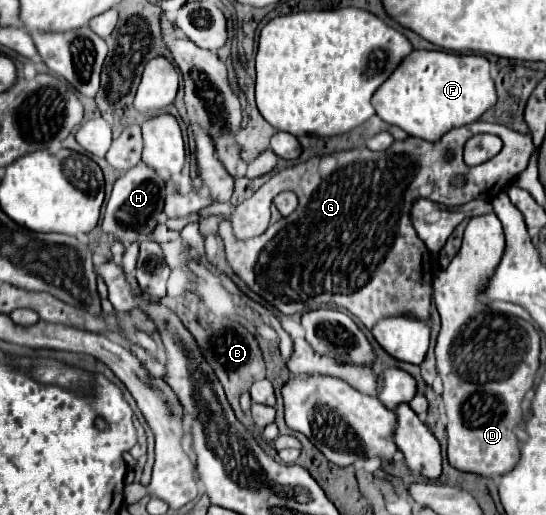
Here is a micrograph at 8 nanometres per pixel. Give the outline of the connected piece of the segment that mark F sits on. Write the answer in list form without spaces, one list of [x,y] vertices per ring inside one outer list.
[[[412,50],[374,92],[372,106],[384,122],[406,130],[410,136],[438,142],[448,130],[478,120],[488,106],[494,106],[494,98],[490,62],[484,56]]]

